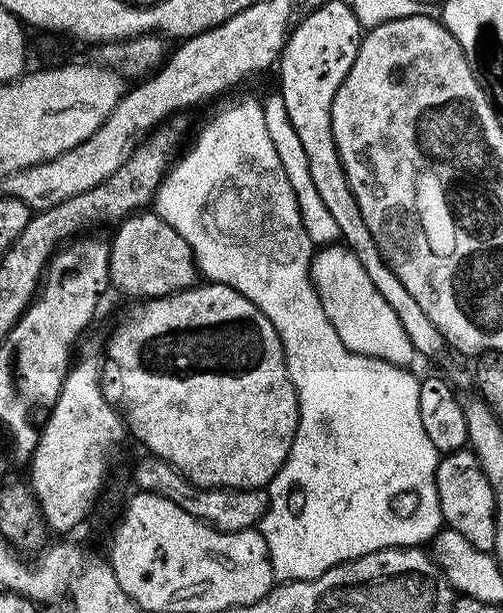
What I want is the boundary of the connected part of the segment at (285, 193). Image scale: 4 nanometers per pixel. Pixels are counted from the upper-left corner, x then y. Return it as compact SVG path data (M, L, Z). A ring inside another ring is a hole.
M244 99L225 111L220 111L200 131L200 136L192 143L188 152L181 154L169 167L167 175L156 190L154 210L163 217L166 225L178 229L182 237L186 237L186 245L196 258L199 274L205 280L221 283L246 297L274 325L278 337L282 341L284 360L288 366L288 376L296 387L296 396L300 402L300 424L296 430L294 441L290 445L290 453L278 469L266 490L268 508L258 524L260 536L266 541L268 556L272 562L272 573L277 580L314 579L322 571L334 569L340 563L348 563L363 555L381 551L387 547L420 547L432 540L442 530L440 506L438 505L438 489L436 488L436 467L442 458L441 452L434 449L430 437L426 437L426 429L422 429L422 413L418 413L418 389L420 379L411 375L411 370L396 367L381 359L371 359L368 355L356 355L349 347L342 345L338 333L334 333L334 325L326 317L326 309L322 309L322 301L312 283L312 256L314 244L307 236L302 225L302 217L298 213L298 201L294 197L294 189L290 189L290 177L286 177L286 169L282 169L282 161L274 149L274 141L270 141L270 133L266 130L266 117L261 100Z

